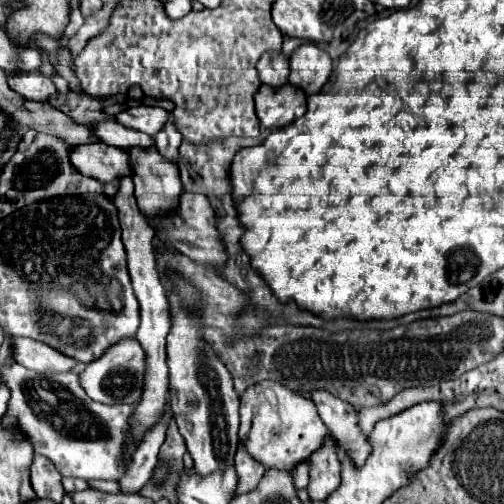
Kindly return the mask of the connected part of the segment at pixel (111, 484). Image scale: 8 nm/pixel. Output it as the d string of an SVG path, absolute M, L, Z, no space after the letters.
M88 481L92 489L104 491L104 493L120 493L120 485L116 481Z

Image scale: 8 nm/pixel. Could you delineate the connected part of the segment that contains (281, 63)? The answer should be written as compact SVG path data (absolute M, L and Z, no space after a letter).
M264 53L256 65L260 81L264 85L270 85L274 89L282 87L288 83L288 59L282 53Z

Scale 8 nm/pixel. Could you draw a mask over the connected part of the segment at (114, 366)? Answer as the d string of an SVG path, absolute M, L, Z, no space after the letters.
M120 339L114 347L108 347L104 355L84 369L80 375L80 385L90 399L100 403L136 403L144 391L144 349L138 339Z

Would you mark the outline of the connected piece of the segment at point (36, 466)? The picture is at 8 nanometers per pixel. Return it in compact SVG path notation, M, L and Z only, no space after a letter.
M34 455L32 467L30 467L30 481L32 489L40 499L52 499L54 503L62 501L64 487L62 487L62 475L44 459L44 455Z

